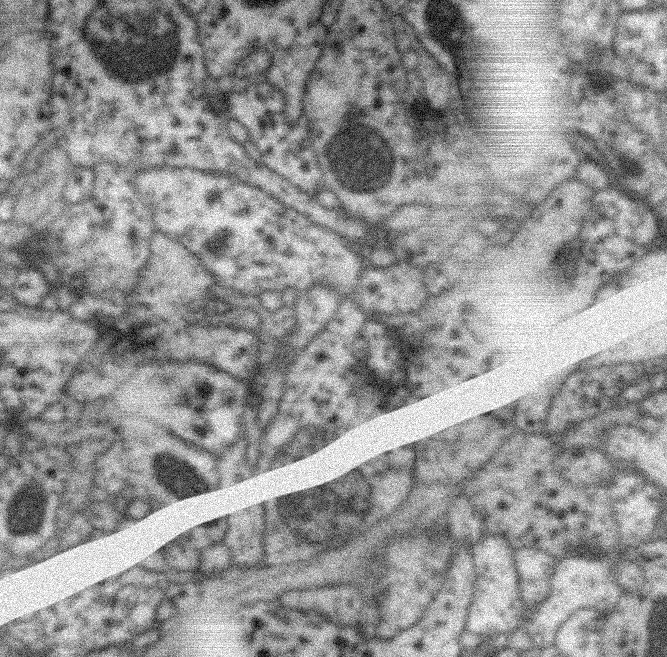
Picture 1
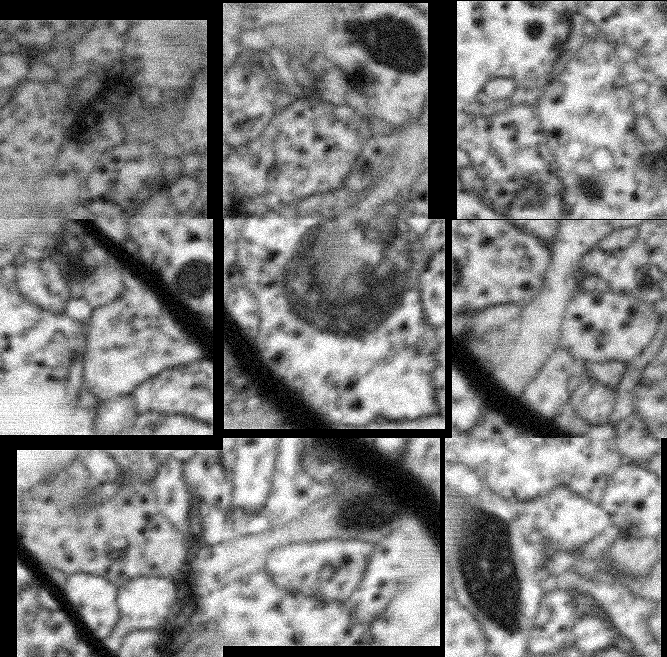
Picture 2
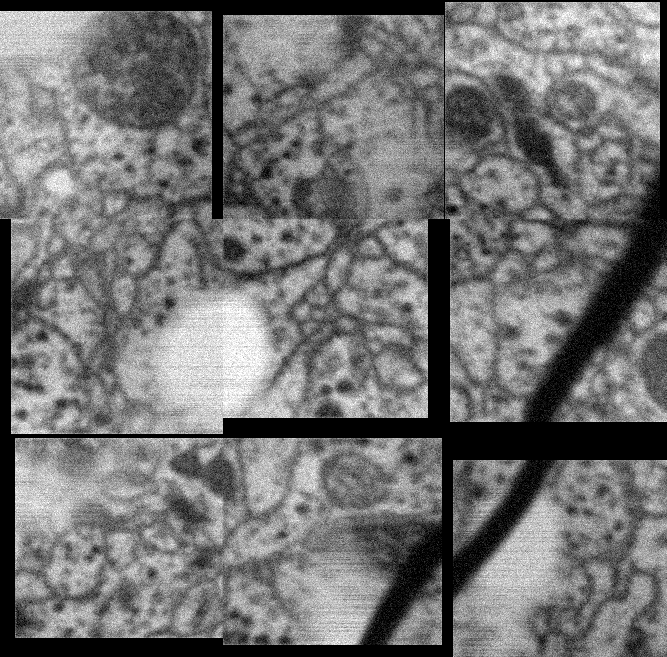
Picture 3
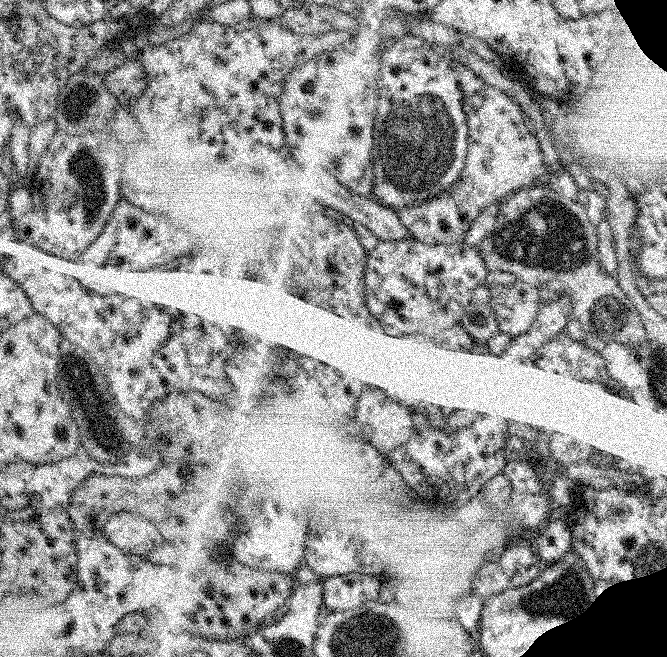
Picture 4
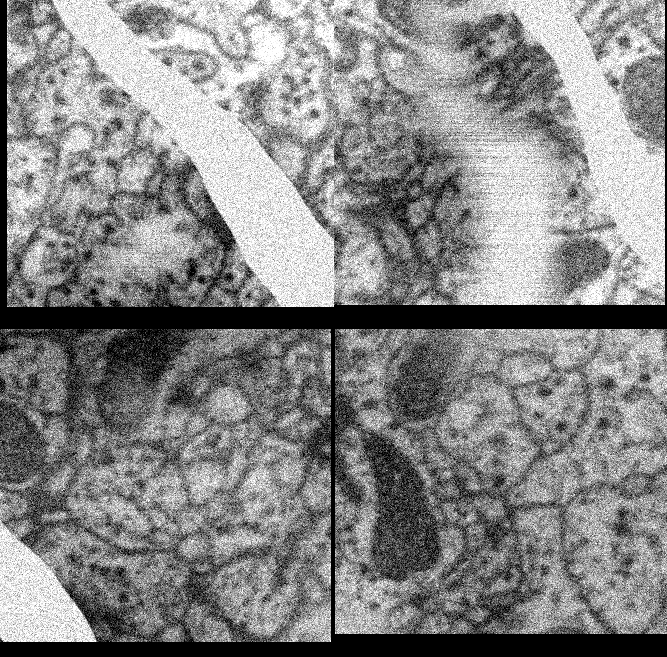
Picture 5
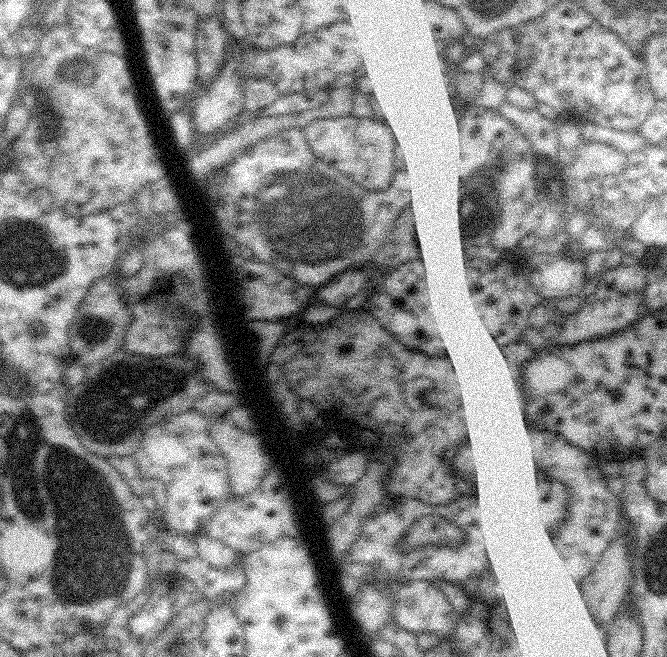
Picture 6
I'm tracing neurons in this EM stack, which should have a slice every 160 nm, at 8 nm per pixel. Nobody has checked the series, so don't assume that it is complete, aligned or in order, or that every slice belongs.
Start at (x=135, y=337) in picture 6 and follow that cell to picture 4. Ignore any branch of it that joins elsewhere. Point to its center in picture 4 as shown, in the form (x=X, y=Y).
(x=128, y=82)

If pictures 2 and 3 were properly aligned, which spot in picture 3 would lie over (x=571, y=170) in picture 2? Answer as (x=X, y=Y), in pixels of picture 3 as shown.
(x=359, y=172)

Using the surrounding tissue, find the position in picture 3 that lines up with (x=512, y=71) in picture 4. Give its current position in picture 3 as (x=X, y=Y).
(x=306, y=88)

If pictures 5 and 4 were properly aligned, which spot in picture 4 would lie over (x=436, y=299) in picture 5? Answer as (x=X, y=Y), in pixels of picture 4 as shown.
(x=166, y=65)

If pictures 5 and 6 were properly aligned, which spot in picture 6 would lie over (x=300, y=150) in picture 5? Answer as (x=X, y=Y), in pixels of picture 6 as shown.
(x=598, y=617)

